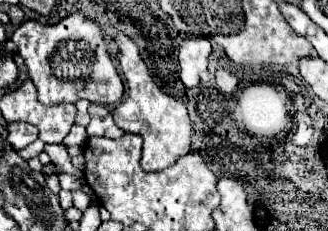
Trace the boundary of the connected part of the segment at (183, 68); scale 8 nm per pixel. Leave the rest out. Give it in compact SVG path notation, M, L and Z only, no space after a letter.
M206 37L186 39L179 47L178 65L179 79L186 87L196 87L200 83L200 75L208 67L210 57L210 41Z

